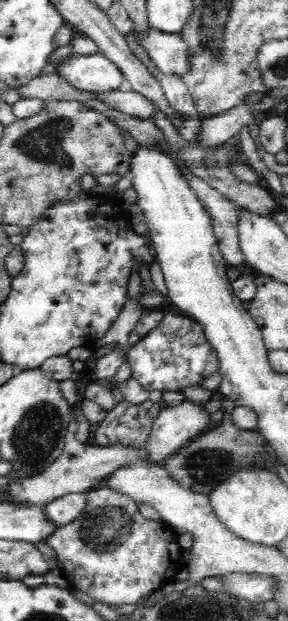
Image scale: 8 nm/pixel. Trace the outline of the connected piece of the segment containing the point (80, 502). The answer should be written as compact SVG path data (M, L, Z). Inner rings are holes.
M85 493L65 494L61 498L46 504L43 514L51 526L59 528L74 521L74 518L78 518L82 514L84 506L86 506Z

